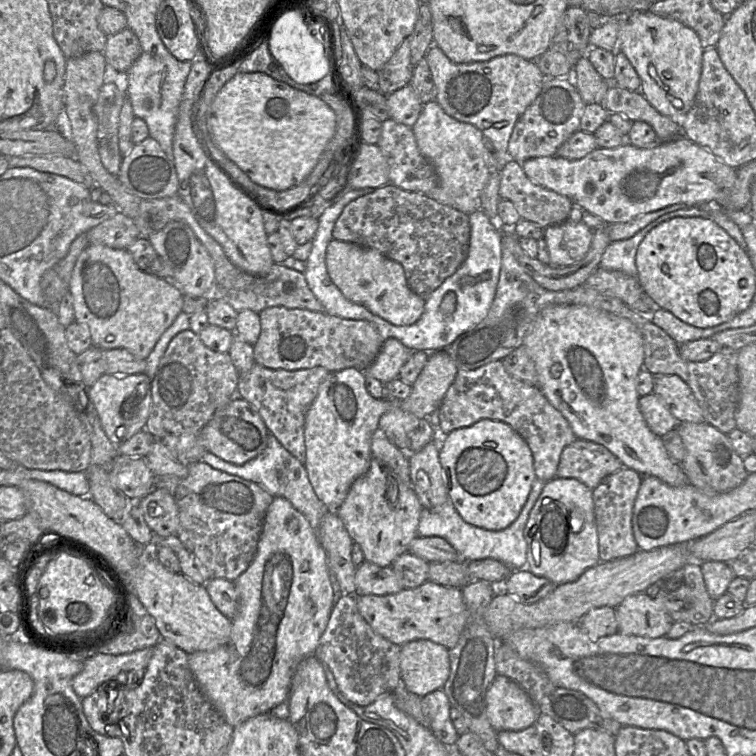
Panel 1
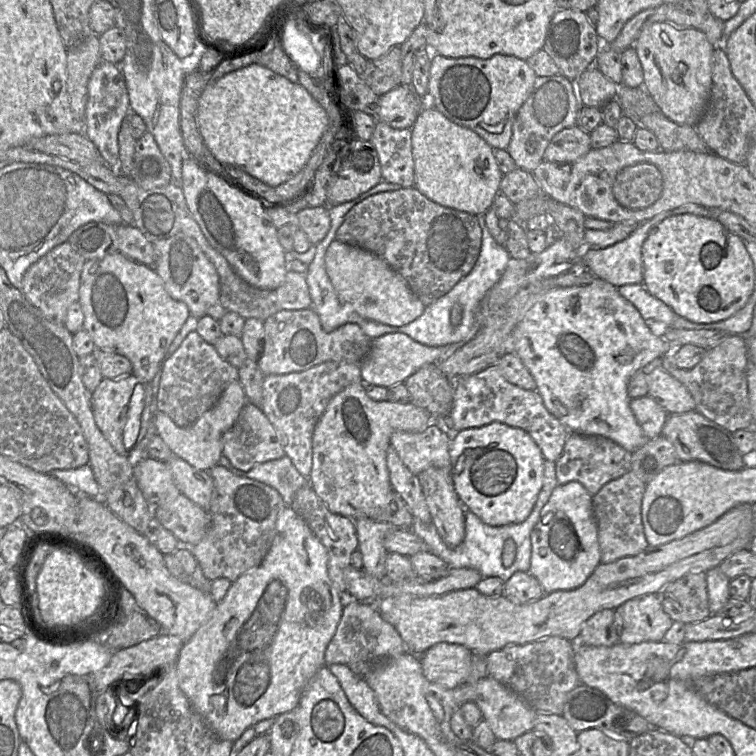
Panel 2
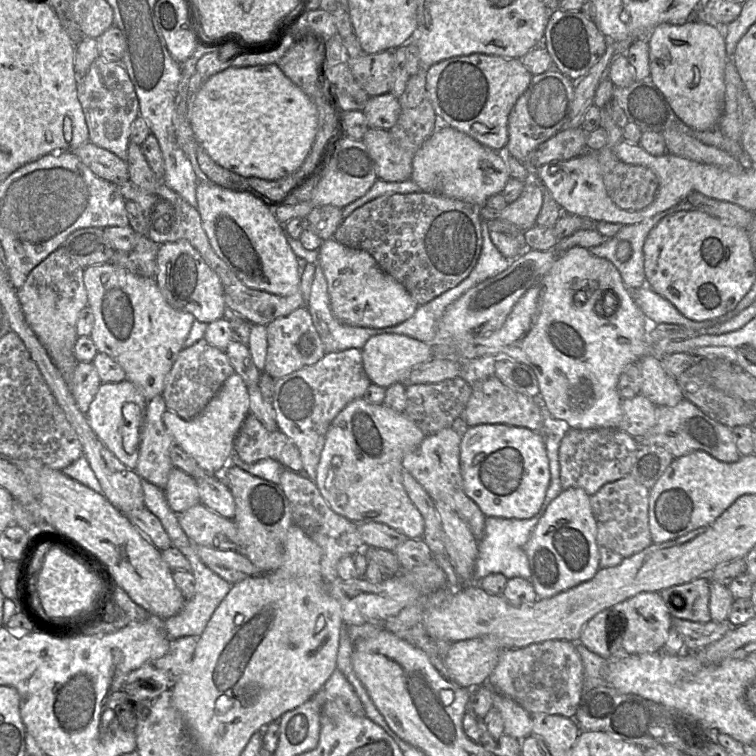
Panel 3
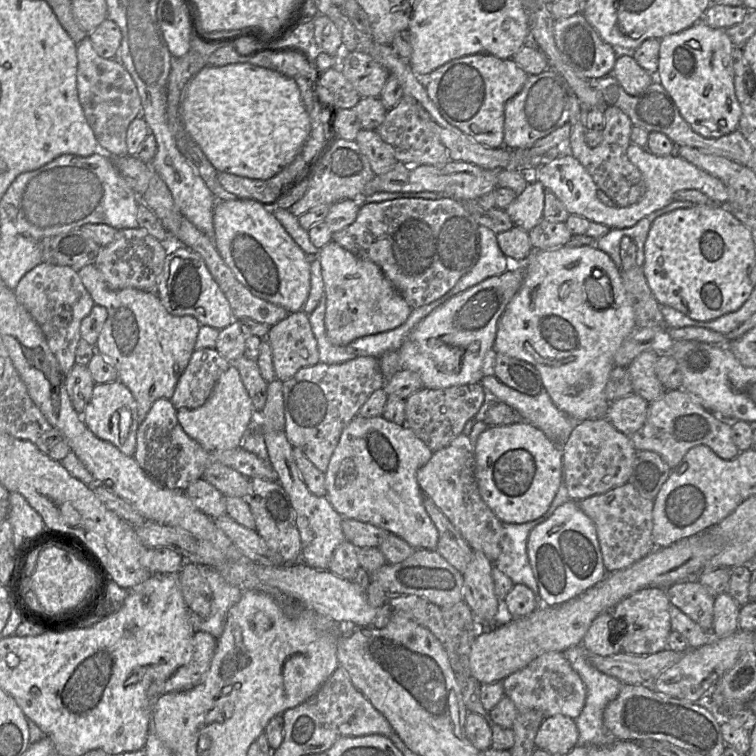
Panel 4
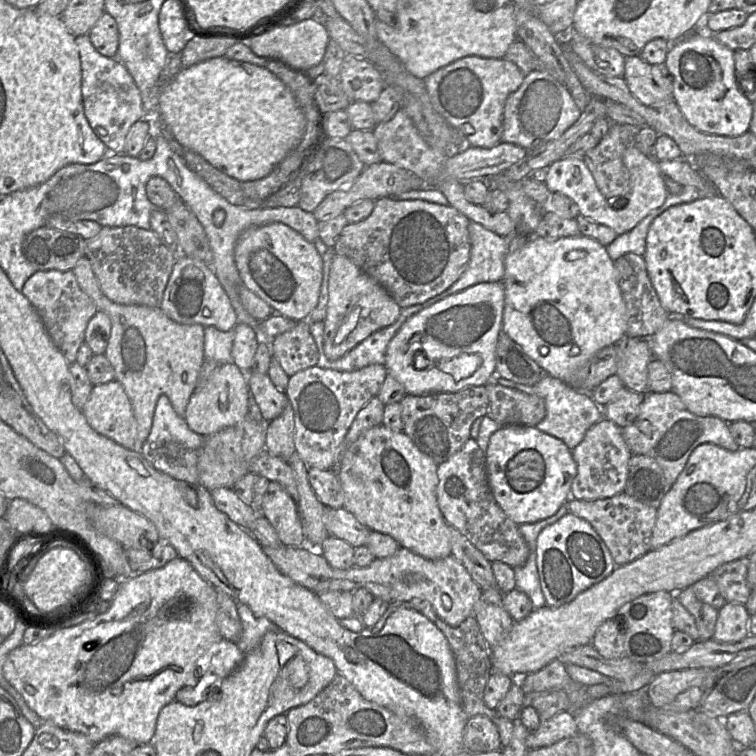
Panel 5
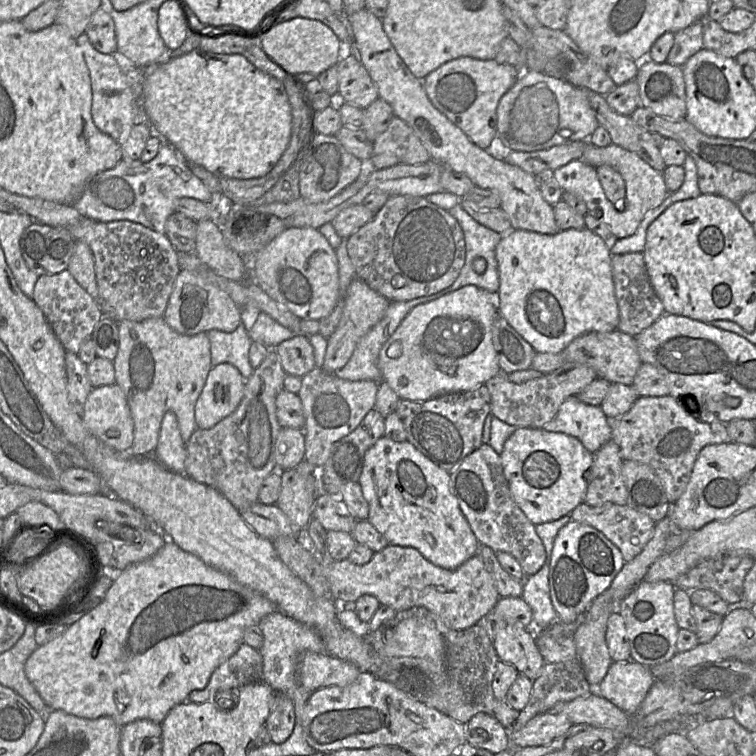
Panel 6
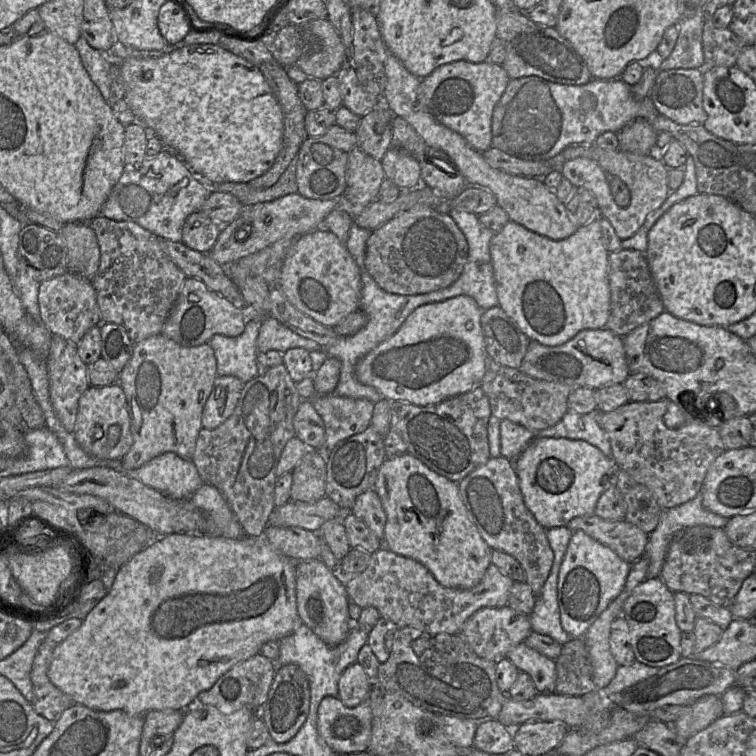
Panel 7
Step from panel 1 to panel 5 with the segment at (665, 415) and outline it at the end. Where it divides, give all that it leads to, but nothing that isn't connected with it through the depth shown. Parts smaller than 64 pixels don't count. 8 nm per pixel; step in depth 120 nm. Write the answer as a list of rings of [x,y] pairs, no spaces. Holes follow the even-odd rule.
[[[623,388],[603,408],[603,415],[623,428],[631,425],[639,414],[644,394]]]

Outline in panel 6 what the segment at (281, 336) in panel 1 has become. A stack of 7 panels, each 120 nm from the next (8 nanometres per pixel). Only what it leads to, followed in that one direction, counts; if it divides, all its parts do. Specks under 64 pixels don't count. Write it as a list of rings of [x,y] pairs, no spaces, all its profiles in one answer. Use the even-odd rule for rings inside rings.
[[[296,334],[275,347],[287,375],[303,377],[315,368],[314,350],[307,336]]]

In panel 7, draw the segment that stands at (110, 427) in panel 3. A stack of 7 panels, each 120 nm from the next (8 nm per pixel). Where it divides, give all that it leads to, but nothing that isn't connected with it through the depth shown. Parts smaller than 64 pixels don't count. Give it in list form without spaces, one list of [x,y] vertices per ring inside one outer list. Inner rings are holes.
[[[118,382],[103,386],[90,386],[79,398],[73,435],[78,445],[91,457],[104,461],[118,461],[130,450],[133,437],[125,393]],[[111,425],[119,425],[121,435],[114,447],[107,445],[106,434]]]

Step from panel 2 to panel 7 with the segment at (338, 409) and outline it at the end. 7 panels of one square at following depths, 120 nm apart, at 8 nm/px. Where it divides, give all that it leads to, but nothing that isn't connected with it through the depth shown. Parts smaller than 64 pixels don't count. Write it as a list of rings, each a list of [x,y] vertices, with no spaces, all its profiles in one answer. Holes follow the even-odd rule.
[[[409,453],[386,458],[373,490],[379,495],[387,516],[384,546],[392,552],[423,564],[444,587],[470,589],[483,578],[491,562],[491,547],[484,541],[460,496],[458,484],[439,475]]]

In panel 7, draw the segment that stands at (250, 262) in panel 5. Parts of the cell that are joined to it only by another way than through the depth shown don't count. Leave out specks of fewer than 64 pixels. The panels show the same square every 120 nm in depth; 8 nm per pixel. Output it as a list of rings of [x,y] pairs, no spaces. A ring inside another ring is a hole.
[[[319,228],[295,240],[284,260],[278,288],[301,312],[324,326],[335,327],[350,313],[359,310],[360,268],[346,244],[334,233]]]

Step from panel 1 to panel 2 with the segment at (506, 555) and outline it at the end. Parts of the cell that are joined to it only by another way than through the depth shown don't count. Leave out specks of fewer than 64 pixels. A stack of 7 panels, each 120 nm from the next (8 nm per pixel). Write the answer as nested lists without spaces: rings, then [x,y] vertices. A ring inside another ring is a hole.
[[[545,461],[543,486],[538,495],[535,506],[529,517],[518,524],[505,526],[490,526],[481,521],[472,512],[464,508],[465,514],[465,538],[463,542],[454,549],[446,546],[438,535],[435,525],[431,522],[425,524],[420,520],[415,520],[411,530],[419,536],[428,546],[428,550],[445,561],[449,568],[472,568],[477,570],[483,578],[498,577],[506,582],[517,571],[529,572],[531,565],[531,533],[537,524],[542,508],[548,502],[553,490],[559,485],[556,476],[556,462]],[[512,539],[517,548],[514,562],[509,567],[504,567],[502,563],[502,552],[506,540]]]

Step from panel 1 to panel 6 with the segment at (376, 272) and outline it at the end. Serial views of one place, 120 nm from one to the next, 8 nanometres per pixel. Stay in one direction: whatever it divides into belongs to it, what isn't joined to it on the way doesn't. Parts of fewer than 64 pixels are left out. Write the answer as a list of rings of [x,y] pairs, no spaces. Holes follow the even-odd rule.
[[[362,279],[352,280],[342,298],[343,310],[334,332],[327,338],[327,348],[322,369],[334,373],[343,368],[351,358],[359,340],[384,316],[390,301],[373,290]]]

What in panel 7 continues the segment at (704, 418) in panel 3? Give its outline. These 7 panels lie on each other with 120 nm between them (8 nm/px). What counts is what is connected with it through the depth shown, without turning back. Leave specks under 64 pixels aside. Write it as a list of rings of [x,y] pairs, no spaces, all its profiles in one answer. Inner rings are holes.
[[[668,400],[628,401],[613,411],[594,413],[610,440],[617,467],[645,485],[663,510],[699,494],[709,467],[726,450],[719,429],[702,423],[691,413],[682,426],[669,428],[664,422]]]

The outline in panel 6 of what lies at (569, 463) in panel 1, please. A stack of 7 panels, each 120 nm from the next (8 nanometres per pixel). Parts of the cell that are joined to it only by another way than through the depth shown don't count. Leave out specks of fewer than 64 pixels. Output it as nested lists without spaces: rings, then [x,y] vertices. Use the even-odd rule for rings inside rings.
[[[612,439],[593,454],[591,468],[585,472],[588,481],[585,503],[591,506],[627,503],[628,491],[622,474],[623,461],[620,447]]]

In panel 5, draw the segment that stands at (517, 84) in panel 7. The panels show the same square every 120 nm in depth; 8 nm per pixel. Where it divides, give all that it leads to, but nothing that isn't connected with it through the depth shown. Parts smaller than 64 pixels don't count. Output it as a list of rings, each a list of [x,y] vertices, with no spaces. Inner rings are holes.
[[[534,70],[526,74],[520,87],[505,101],[501,140],[527,151],[533,150],[558,138],[581,114],[571,94],[560,82],[544,70]]]

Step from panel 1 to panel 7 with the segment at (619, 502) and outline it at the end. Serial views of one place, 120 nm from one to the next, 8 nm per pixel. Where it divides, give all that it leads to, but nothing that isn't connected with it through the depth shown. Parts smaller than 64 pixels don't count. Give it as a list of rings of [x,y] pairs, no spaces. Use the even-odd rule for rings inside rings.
[[[594,514],[577,516],[567,527],[573,532],[583,530],[589,536],[613,550],[629,564],[645,553],[649,534],[627,520],[609,521]]]

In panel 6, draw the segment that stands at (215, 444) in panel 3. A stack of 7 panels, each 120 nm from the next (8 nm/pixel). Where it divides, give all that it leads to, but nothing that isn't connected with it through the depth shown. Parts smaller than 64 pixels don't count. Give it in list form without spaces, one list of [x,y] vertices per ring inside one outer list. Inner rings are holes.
[[[229,363],[212,367],[195,405],[197,429],[210,429],[240,404],[246,379]]]

